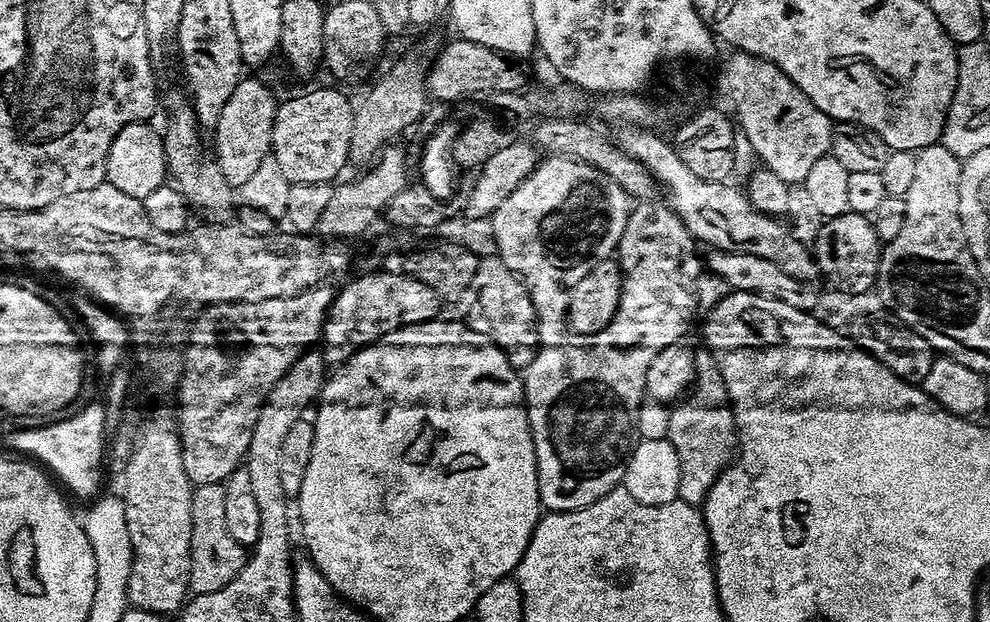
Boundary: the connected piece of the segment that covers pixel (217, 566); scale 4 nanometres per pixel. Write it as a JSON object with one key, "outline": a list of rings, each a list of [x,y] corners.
{"outline":[[[197,484],[192,489],[190,506],[190,578],[188,587],[197,596],[222,590],[222,586],[236,577],[246,559],[245,545],[230,538],[226,530],[226,506],[224,505],[223,484]]]}

